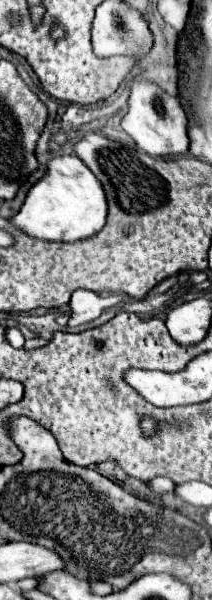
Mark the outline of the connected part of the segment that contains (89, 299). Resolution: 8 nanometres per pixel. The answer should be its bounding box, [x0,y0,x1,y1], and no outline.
[69,290,127,326]

